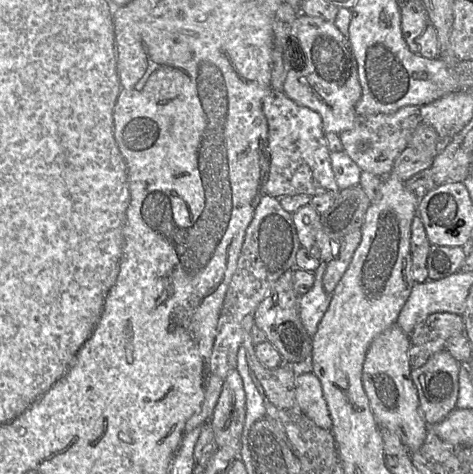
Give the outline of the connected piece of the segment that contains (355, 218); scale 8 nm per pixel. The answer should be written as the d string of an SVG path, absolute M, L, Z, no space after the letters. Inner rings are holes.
M360 184L340 190L333 205L320 215L324 231L331 239L341 240L361 228L370 205Z

